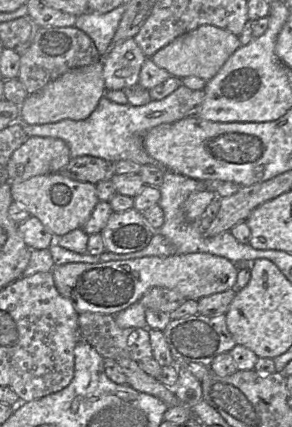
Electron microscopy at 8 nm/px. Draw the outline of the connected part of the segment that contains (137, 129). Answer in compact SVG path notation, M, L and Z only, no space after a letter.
M180 85L172 94L163 100L152 100L144 106L117 104L103 96L91 115L85 120L62 120L55 123L32 125L17 118L28 137L52 137L63 140L70 151L71 158L81 156L98 157L115 163L121 160L136 162L140 165L159 166L146 152L143 140L152 128L174 123L185 118L182 104L189 98L192 90Z

